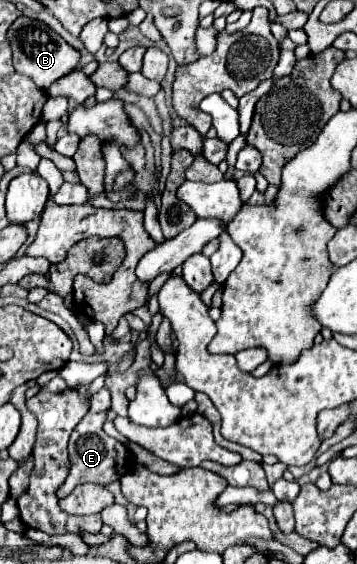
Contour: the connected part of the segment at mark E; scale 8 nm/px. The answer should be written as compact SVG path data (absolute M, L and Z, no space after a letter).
M103 411L103 413L87 413L85 419L71 433L71 439L69 439L71 469L69 469L69 475L67 475L65 483L57 491L59 499L63 499L67 493L71 493L73 487L79 485L79 483L95 481L95 483L101 483L101 485L109 485L109 483L121 479L121 475L127 475L131 469L135 469L137 463L135 463L131 451L123 443L119 443L117 439L109 437L103 431L105 419L107 419L107 411Z

